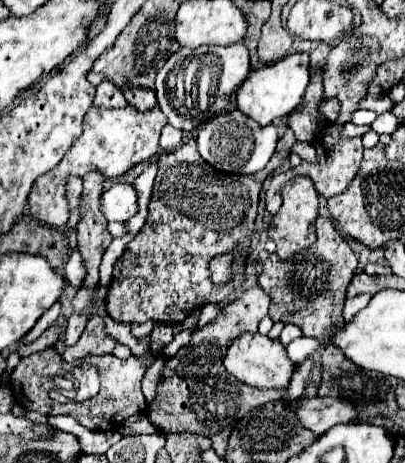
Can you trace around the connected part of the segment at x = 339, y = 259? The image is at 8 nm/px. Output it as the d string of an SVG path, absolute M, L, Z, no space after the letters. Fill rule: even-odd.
M318 216L316 220L318 240L314 244L316 260L280 260L276 254L262 250L258 254L258 264L262 272L258 274L258 284L270 294L270 318L274 322L296 324L304 336L334 336L346 326L342 318L342 308L346 300L346 288L356 272L358 258L352 254L348 242L340 236L330 218Z

